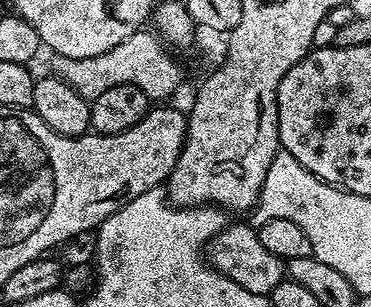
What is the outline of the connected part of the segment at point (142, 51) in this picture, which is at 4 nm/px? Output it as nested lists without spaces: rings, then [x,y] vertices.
[[[140,30],[133,33],[128,40],[113,46],[113,50],[105,50],[105,54],[97,54],[93,58],[77,58],[70,60],[64,56],[58,57],[54,62],[54,75],[60,76],[77,94],[81,94],[87,101],[93,101],[105,90],[112,86],[132,84],[137,86],[148,101],[163,102],[180,91],[183,83],[183,72],[179,64],[163,49],[164,41],[154,31]]]

